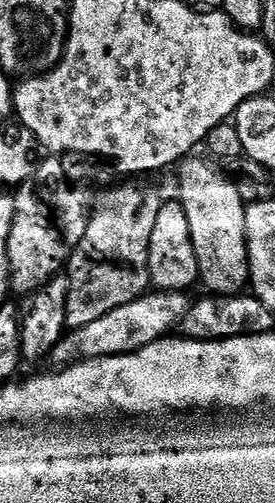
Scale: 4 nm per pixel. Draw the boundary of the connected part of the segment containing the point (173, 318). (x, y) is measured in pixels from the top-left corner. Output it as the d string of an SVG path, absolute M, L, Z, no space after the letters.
M151 291L138 300L128 302L128 306L116 306L112 314L104 314L104 318L96 318L89 326L67 331L61 342L50 351L49 363L55 369L69 368L81 360L95 360L109 356L126 356L130 352L138 352L144 346L157 344L169 337L170 332L181 325L188 314L192 300L186 292Z

